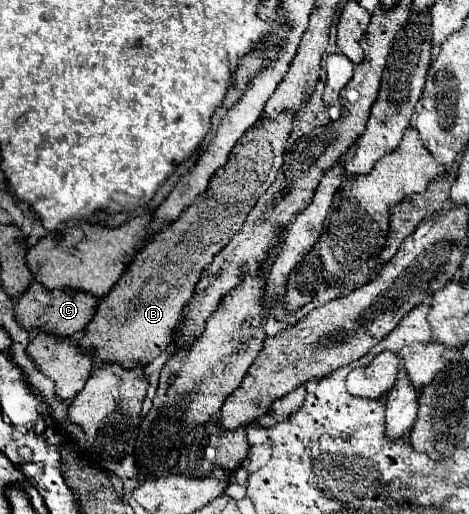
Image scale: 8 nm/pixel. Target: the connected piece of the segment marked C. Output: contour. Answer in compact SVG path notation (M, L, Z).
M31 282L31 286L25 290L25 294L21 294L17 300L17 320L21 320L21 324L25 324L25 328L33 328L33 330L49 328L49 330L61 332L61 336L75 336L95 316L99 302L101 302L101 298L97 298L89 292L83 292L83 290L73 290L73 288L47 290L39 282Z

